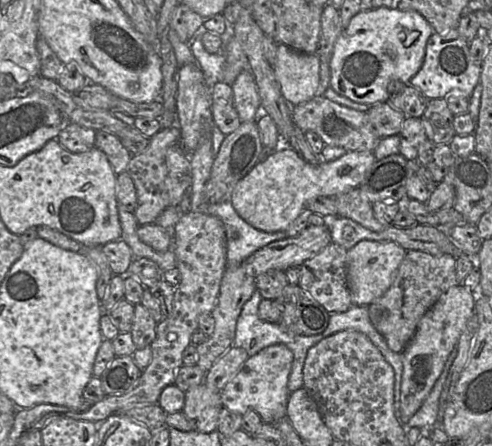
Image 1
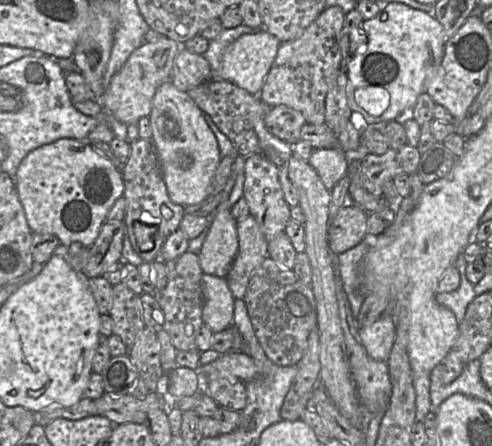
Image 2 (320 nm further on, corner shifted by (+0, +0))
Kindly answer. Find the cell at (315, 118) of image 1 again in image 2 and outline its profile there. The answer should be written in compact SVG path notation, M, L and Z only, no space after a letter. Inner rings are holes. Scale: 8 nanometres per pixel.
M286 105L271 107L264 122L271 134L292 145L300 140L301 128L306 124L301 112Z

